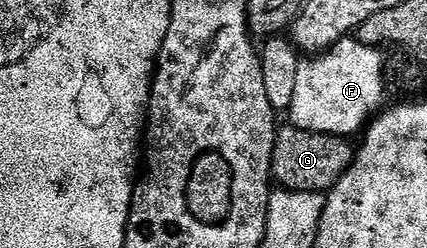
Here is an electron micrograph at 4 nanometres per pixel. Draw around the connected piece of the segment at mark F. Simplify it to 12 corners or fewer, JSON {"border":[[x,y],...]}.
{"border":[[356,38],[299,63],[289,123],[353,137],[383,107],[382,55]]}

